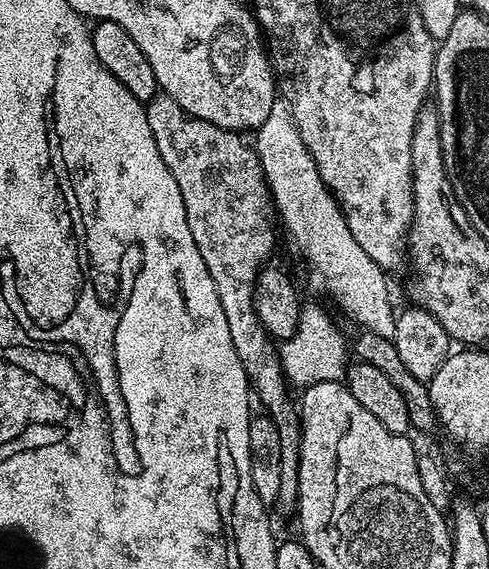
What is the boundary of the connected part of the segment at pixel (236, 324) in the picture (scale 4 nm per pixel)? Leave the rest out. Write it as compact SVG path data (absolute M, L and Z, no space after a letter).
M162 92L155 94L146 104L146 120L150 120L150 132L154 132L154 144L158 146L158 152L162 156L162 160L166 160L166 168L170 168L170 176L174 176L174 180L178 180L178 188L182 192L182 200L186 204L186 220L190 224L190 236L194 236L194 244L198 244L198 252L202 252L202 260L206 264L206 272L210 272L210 280L214 280L214 288L218 288L218 300L222 300L222 312L226 312L226 324L230 324L230 340L234 340L234 348L238 352L238 356L242 360L242 368L248 374L248 380L251 389L260 397L260 402L265 411L278 424L278 436L282 436L282 488L278 488L278 496L276 497L275 505L280 506L280 510L284 514L288 514L297 509L300 500L300 416L297 407L288 399L288 390L290 391L290 383L284 377L284 365L280 363L278 346L275 341L264 331L263 324L258 320L256 311L252 308L252 289L256 287L256 276L260 273L264 262L272 254L272 249L276 246L276 234L272 231L272 218L274 222L274 203L272 201L272 191L268 189L268 182L264 178L262 172L262 164L258 160L255 149L251 145L244 143L245 135L235 130L227 130L226 128L218 128L218 124L210 124L201 118L192 118L182 108L178 108L178 104L174 104L174 100L170 100L170 96L166 96Z

